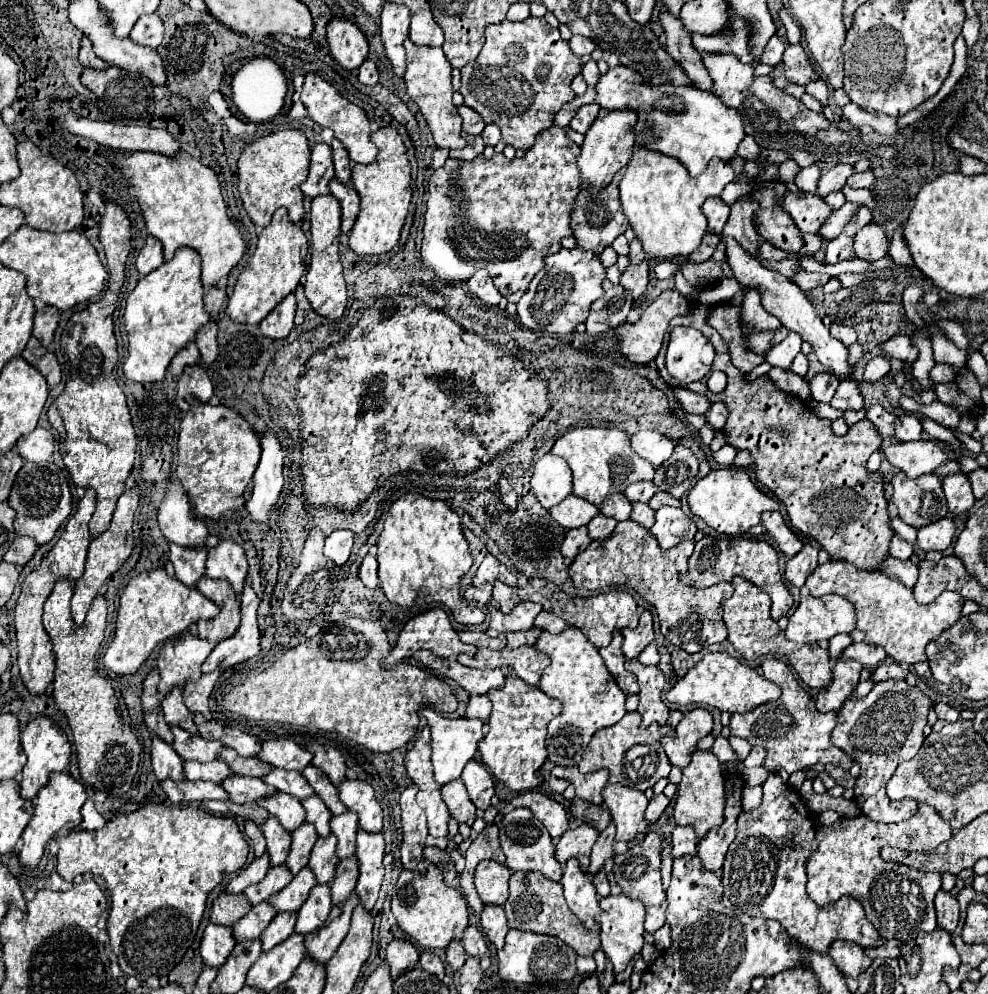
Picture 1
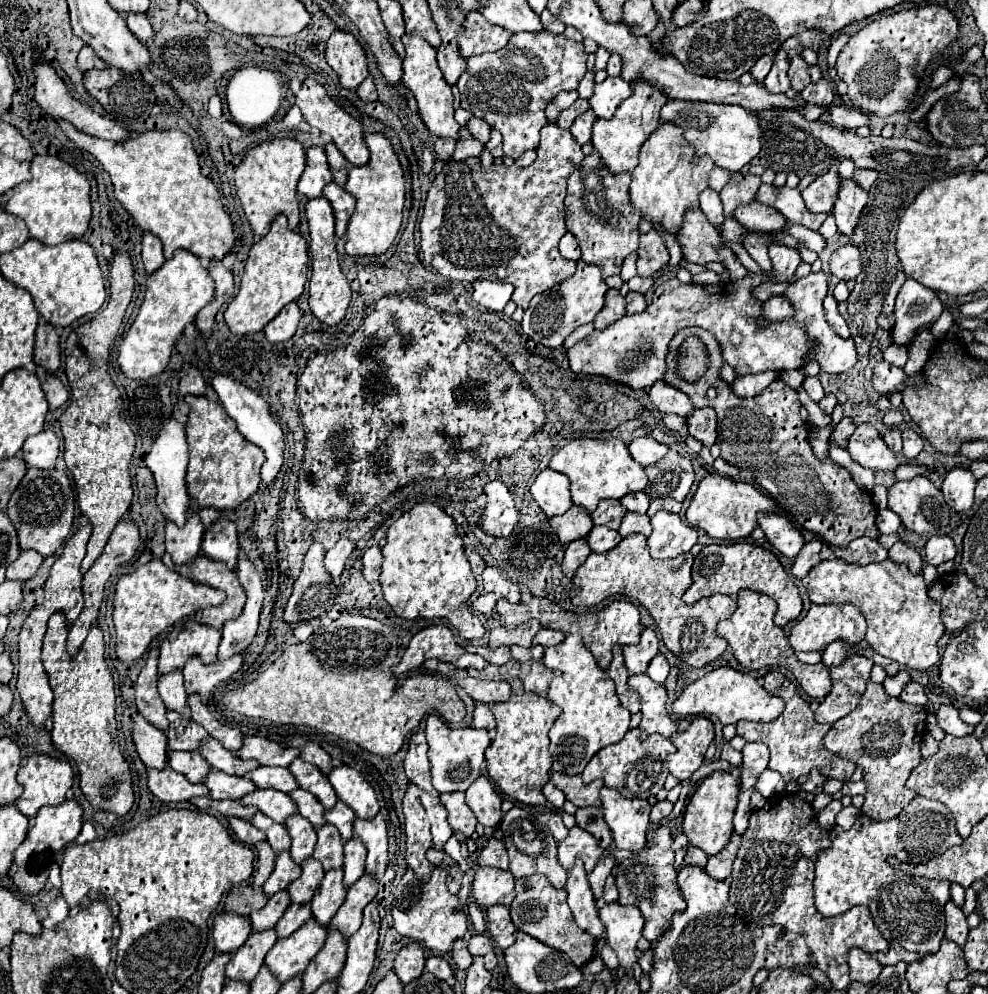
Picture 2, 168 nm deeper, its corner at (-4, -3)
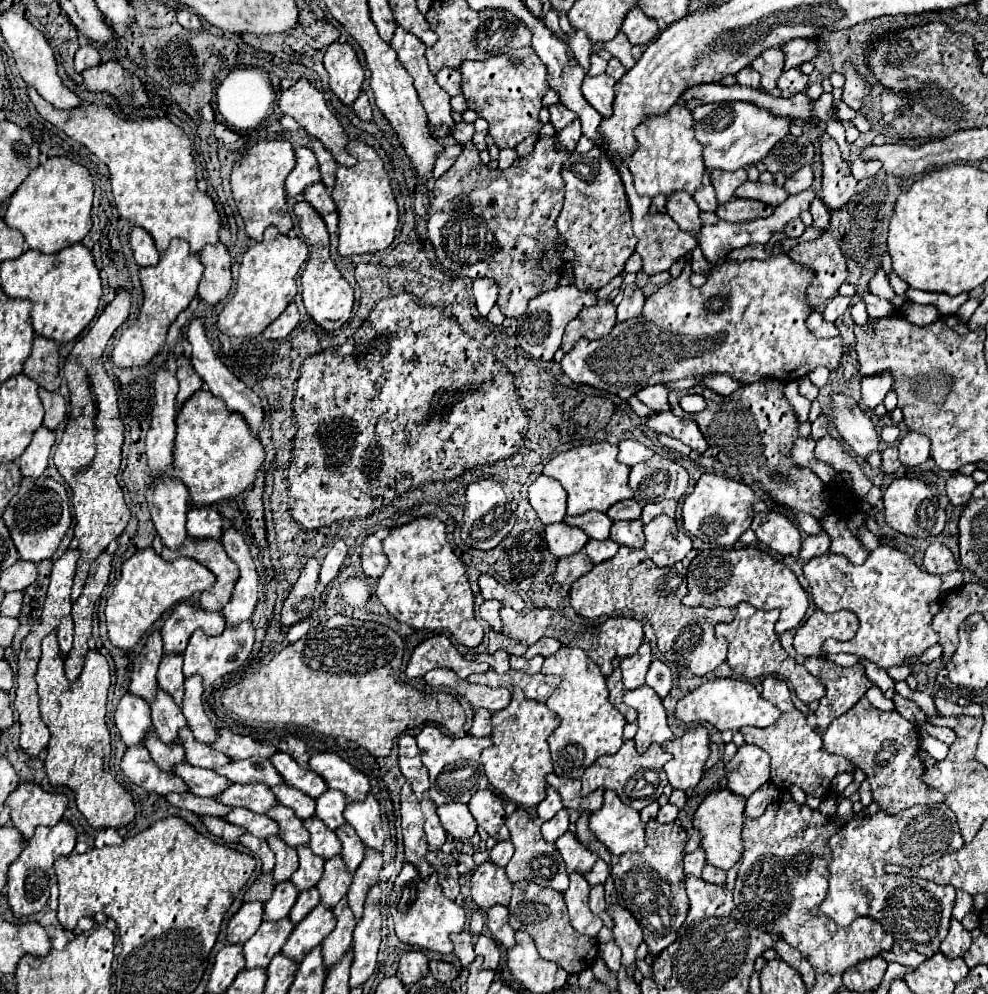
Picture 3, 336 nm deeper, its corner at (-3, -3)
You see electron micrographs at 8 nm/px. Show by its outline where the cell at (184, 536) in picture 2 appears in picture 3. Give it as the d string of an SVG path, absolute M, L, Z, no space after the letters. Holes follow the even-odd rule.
M171 476L165 484L151 484L147 490L147 502L151 508L151 518L161 536L163 544L171 550L177 550L187 540L187 510L191 506L189 492L181 482L175 482Z

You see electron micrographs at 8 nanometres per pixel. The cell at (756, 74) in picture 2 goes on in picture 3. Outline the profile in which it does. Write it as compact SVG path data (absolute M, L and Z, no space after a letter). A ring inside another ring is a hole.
M743 68L743 70L737 74L737 84L743 84L743 86L759 88L759 80L761 80L761 74L755 72L753 68Z

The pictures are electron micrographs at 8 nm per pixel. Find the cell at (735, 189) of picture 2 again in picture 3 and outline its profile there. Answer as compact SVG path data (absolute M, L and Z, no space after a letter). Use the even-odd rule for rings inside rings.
M713 170L711 172L711 180L713 180L713 188L717 192L717 200L719 204L729 202L735 196L735 190L747 182L747 172L735 170L735 172L725 172L725 170Z

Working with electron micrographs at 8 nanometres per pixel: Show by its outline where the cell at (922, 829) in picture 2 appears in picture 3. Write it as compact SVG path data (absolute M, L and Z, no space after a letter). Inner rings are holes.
M945 804L913 806L899 814L877 812L863 820L855 818L829 838L833 852L829 864L831 878L819 910L839 926L849 926L857 916L871 916L883 924L885 932L891 934L905 952L917 950L933 956L939 952L939 944L949 930L955 888L923 878L887 874L885 864L929 864L943 854L959 850L963 844L957 818Z

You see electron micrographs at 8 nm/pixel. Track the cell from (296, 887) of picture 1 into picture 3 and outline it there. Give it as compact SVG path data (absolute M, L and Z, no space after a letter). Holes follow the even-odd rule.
M301 846L297 850L297 854L299 854L299 868L291 876L291 882L297 886L299 892L307 892L307 890L315 888L317 882L321 880L325 860L319 858L319 856L315 856L311 852L311 848L307 848L307 846Z

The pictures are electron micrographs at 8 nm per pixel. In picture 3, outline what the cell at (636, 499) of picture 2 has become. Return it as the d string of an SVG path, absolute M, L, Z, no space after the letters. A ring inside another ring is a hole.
M627 498L627 500L621 500L621 502L613 504L607 510L607 514L613 520L637 520L641 516L641 504L635 498Z

